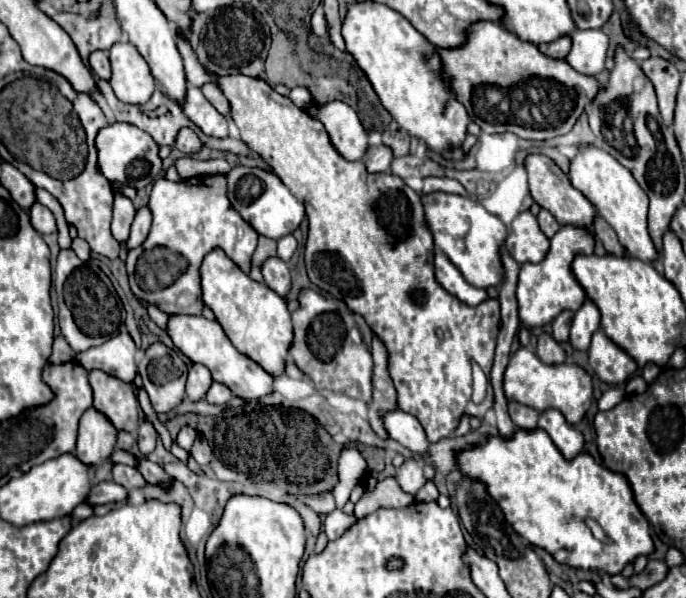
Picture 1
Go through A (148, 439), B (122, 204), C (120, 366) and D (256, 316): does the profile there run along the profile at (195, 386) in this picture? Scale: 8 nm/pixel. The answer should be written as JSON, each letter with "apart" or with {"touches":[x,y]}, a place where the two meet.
{"A":"apart","B":"apart","C":"apart","D":"apart"}

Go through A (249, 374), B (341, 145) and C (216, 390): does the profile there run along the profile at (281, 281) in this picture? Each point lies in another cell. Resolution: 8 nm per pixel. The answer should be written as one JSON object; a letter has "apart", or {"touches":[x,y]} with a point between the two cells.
{"A":"apart","B":"apart","C":"apart"}

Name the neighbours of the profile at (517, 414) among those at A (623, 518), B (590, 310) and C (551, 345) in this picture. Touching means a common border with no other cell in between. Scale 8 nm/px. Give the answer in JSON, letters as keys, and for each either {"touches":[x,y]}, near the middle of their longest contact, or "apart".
{"A":{"touches":[526,428]},"B":"apart","C":"apart"}

